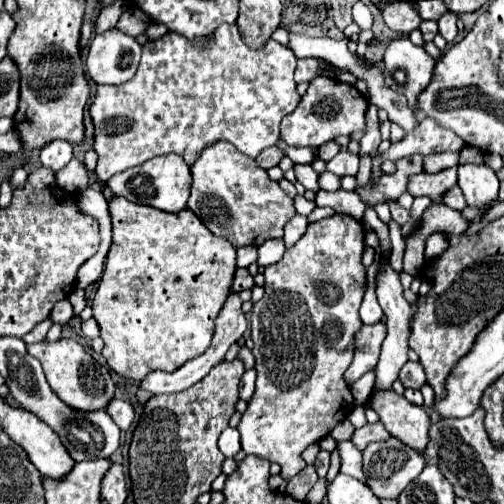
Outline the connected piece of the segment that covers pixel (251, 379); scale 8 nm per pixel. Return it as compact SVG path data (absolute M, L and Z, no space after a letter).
M247 369L247 373L241 379L241 389L239 389L239 395L241 395L243 401L249 401L251 393L255 391L255 379L257 379L255 369Z

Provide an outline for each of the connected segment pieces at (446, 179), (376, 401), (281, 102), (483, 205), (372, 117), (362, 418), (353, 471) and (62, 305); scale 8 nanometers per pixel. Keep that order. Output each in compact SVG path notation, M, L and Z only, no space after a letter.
M457 167L451 169L443 169L439 173L419 173L419 175L411 175L409 183L407 183L407 191L413 197L419 195L429 195L433 201L439 203L441 195L451 189L453 185L457 185Z
M373 391L367 407L377 411L381 423L393 437L401 439L419 453L425 451L429 441L427 431L431 425L425 407L407 403L407 399L395 391Z
M237 23L219 27L219 29L215 31L215 35L211 35L211 39L207 39L207 43L201 43L201 41L195 41L195 39L189 41L187 37L175 35L173 31L165 33L161 39L151 41L151 43L147 43L147 45L143 47L143 57L141 57L139 69L137 69L137 73L135 73L135 77L133 77L131 81L127 81L127 83L123 83L123 85L99 85L99 87L97 87L97 95L95 95L93 105L91 105L91 117L93 117L93 123L95 123L95 147L93 147L93 149L95 149L97 155L99 155L95 173L99 175L101 181L107 181L107 179L109 179L111 175L115 175L115 173L121 173L121 171L125 171L125 169L129 169L129 167L141 165L141 163L145 163L145 161L149 161L149 159L153 159L153 157L157 157L157 155L165 155L165 153L177 153L177 155L181 155L181 157L187 161L187 165L191 165L191 163L197 159L197 155L203 151L205 145L215 143L215 141L219 141L219 139L233 143L241 153L245 153L245 155L249 155L249 157L255 159L263 149L267 149L267 147L271 147L271 145L277 143L281 119L283 119L285 115L293 113L295 107L297 107L297 103L301 101L301 97L297 95L297 85L295 85L295 79L293 79L293 69L295 69L295 55L293 55L293 51L291 51L289 47L285 47L285 45L273 41L273 39L267 39L267 43L265 43L263 47L251 49L251 47L247 47L247 43L243 41L243 35L239 33Z
M459 165L459 187L467 199L469 207L475 207L483 213L499 193L499 179L495 171L487 165Z
M369 105L365 119L367 119L367 131L361 137L361 141L359 141L361 143L359 155L371 155L371 153L375 153L377 147L382 142L379 131L379 117L377 117L377 107L375 105Z
M362 406L353 407L347 418L356 429L361 428L367 423L365 408Z
M341 441L339 443L339 453L341 453L341 461L343 461L343 473L359 479L361 483L367 485L367 477L363 475L363 455L361 451L349 443L349 441Z
M61 299L59 303L55 303L55 307L51 311L51 317L53 317L55 323L61 323L61 325L69 323L71 317L73 317L73 307L71 307L69 299Z

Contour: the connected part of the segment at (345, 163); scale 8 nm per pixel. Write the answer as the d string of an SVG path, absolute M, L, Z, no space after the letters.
M339 151L329 163L327 163L327 171L339 175L339 177L345 177L347 175L357 175L357 169L359 169L359 155L355 153L349 153L349 151Z

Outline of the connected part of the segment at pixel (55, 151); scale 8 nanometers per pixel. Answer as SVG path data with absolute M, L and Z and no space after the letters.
M53 141L49 143L43 151L41 151L41 165L51 169L53 173L57 173L63 165L67 165L71 161L71 145L65 141Z

